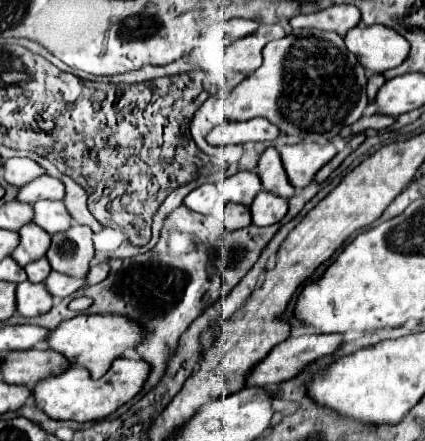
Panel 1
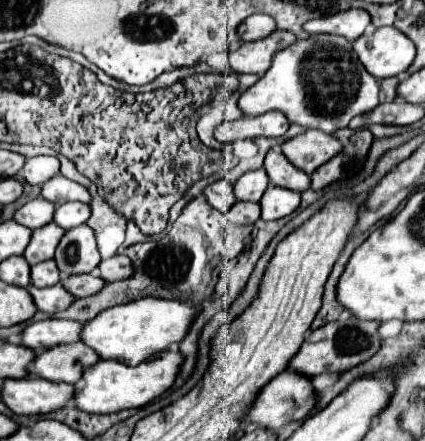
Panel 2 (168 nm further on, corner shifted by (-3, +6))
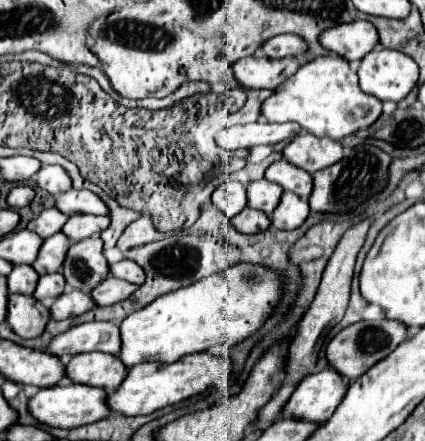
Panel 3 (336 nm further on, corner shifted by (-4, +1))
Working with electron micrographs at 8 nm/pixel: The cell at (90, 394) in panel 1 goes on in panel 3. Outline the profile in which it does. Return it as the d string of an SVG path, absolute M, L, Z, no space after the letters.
M191 353L165 367L157 367L155 363L139 363L127 371L127 377L115 391L107 391L107 407L121 415L149 415L205 391L213 381L219 379L223 383L229 381L229 363L223 357L209 353Z

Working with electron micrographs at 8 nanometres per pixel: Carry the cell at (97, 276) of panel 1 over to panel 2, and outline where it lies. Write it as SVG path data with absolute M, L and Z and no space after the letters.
M112 256L108 260L102 260L98 264L100 270L100 278L104 278L106 282L116 282L116 280L124 280L130 278L134 274L132 270L132 262L128 256Z

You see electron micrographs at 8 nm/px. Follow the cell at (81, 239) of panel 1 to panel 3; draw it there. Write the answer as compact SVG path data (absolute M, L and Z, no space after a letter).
M99 235L87 237L69 247L61 273L73 289L89 293L99 281L109 275L109 267L101 251L103 241Z

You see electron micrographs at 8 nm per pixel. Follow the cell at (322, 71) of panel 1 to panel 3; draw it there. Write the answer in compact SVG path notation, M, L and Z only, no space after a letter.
M327 53L303 63L297 73L285 79L285 83L263 101L261 115L269 123L295 121L307 133L339 141L345 135L357 133L359 129L367 129L375 123L381 115L381 101L361 91L357 73L351 71L349 61L337 53Z

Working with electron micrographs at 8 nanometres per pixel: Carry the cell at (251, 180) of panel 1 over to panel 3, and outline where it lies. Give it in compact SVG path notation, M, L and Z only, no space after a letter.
M267 179L253 181L247 185L247 205L271 215L279 203L281 193L283 189L277 183L271 183Z

